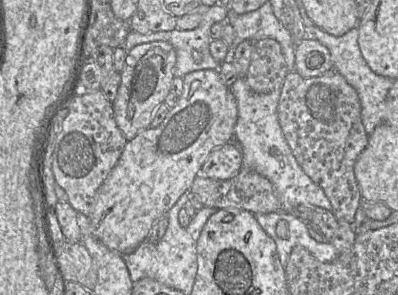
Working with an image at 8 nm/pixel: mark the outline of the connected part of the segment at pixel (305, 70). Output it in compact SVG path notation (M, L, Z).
M314 38L302 40L295 48L295 72L303 78L319 77L334 68L328 48Z

